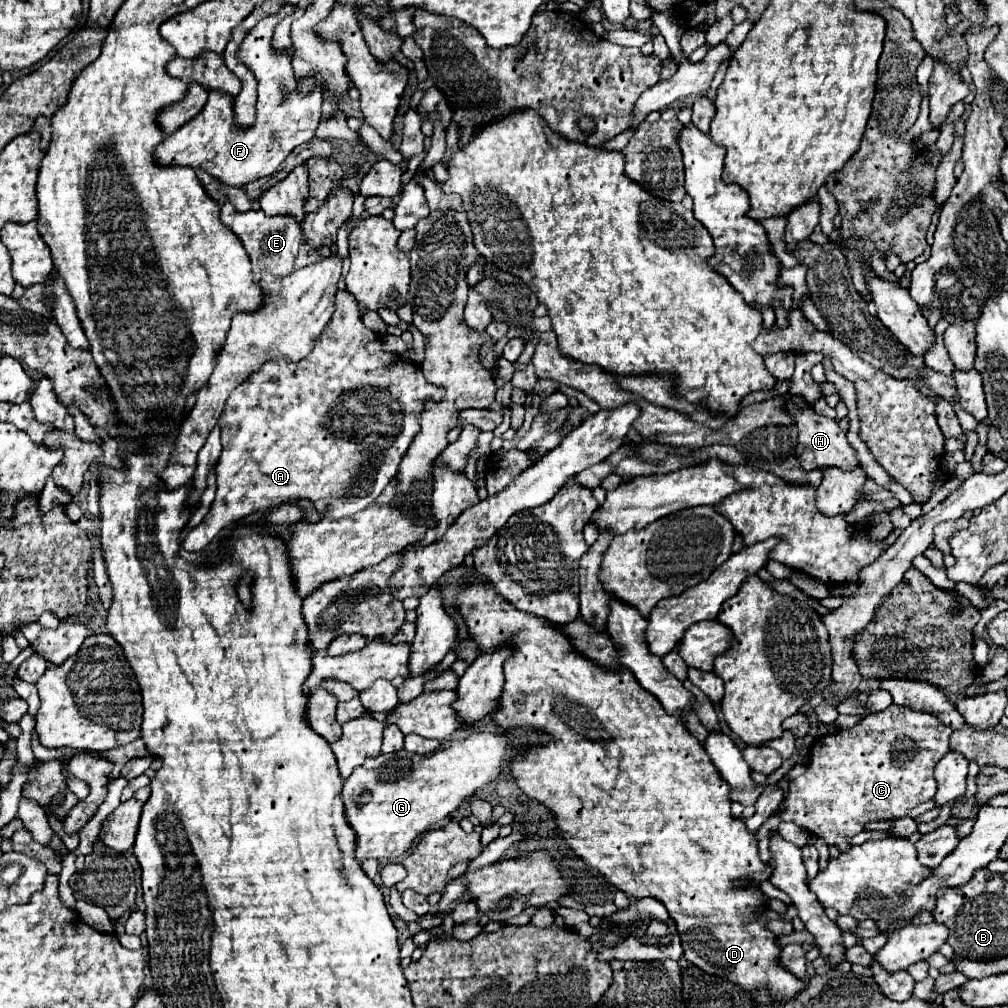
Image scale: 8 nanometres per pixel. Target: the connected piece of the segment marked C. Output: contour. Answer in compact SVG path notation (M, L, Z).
M890 705L876 715L864 717L852 729L840 729L836 733L818 737L810 747L806 773L790 781L788 795L776 809L776 815L782 821L792 821L804 827L814 837L822 837L828 845L836 845L840 847L840 851L848 851L850 839L856 833L864 831L864 825L868 821L906 817L912 807L934 797L934 767L950 751L950 735L952 729L946 727L938 717L908 707Z

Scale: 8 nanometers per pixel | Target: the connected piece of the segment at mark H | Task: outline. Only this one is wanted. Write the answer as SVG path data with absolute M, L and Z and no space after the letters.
M794 407L794 419L796 419L796 427L798 427L798 447L796 447L796 455L798 455L798 461L800 465L806 469L806 471L826 471L830 467L838 467L838 469L856 469L860 467L858 459L856 459L856 453L854 449L850 447L848 439L846 439L846 431L840 429L838 421L836 419L828 419L828 417L822 417L822 415L816 415L812 407L806 407L806 409L798 409Z

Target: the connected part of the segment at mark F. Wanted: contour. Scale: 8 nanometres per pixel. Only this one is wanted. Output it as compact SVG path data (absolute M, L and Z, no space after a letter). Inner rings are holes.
M288 5L280 9L274 17L258 21L258 25L248 33L240 47L240 59L258 79L258 113L256 123L248 129L234 131L234 97L224 93L210 93L208 101L194 117L194 121L180 127L170 137L166 135L162 145L154 151L158 165L180 165L192 169L204 169L208 175L216 177L222 185L244 189L248 183L274 175L280 163L302 143L314 139L316 127L322 117L322 93L314 87L310 95L298 91L298 81L292 71L292 59L286 53L276 53L270 45L274 27L294 11ZM282 91L288 91L284 97Z

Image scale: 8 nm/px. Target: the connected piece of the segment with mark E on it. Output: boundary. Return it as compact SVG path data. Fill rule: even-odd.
M228 201L220 209L220 221L240 239L244 245L250 261L252 261L252 273L254 281L260 281L260 273L268 271L274 275L290 275L294 269L294 259L298 255L298 247L302 241L300 225L292 217L266 217L262 211L246 211L238 213ZM258 269L258 275L256 271Z

